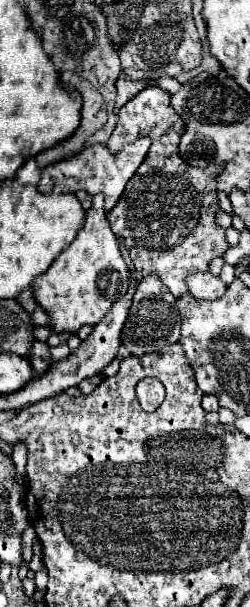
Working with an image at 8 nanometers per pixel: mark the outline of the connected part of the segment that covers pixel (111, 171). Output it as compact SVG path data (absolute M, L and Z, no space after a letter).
M145 135L145 137L139 137L137 141L133 143L127 143L121 151L117 153L111 153L105 145L89 145L85 147L83 151L79 151L77 155L69 157L69 159L63 159L63 161L57 161L49 167L45 167L41 171L41 181L39 181L39 191L43 193L49 193L51 189L59 187L63 193L75 193L79 189L87 191L89 195L95 195L95 193L103 193L105 195L105 209L111 211L117 203L117 199L121 197L129 177L137 171L137 167L141 165L143 157L147 155L147 149L151 145L151 139Z

